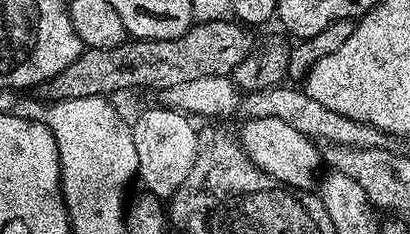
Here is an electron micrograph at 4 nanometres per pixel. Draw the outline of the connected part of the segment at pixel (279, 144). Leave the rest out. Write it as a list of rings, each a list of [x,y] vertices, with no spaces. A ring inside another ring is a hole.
[[[259,117],[258,119],[245,119],[242,122],[239,142],[241,148],[251,157],[263,173],[275,177],[275,181],[282,186],[289,186],[294,190],[310,190],[312,183],[316,182],[315,169],[321,165],[321,153],[312,140],[305,134],[292,128],[287,121],[279,121],[279,117]]]

